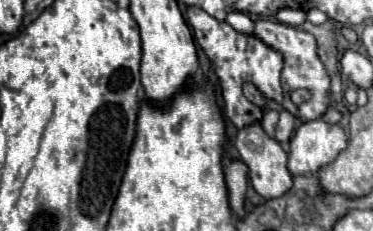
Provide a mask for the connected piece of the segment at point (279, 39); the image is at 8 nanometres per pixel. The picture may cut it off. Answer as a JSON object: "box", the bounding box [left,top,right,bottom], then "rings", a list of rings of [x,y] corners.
{"box":[255,19,331,141],"rings":[[[259,19],[255,23],[255,35],[269,45],[271,49],[279,51],[283,55],[283,71],[281,71],[281,87],[283,91],[293,91],[293,89],[309,89],[311,91],[311,99],[307,103],[299,105],[299,115],[291,115],[289,111],[281,111],[277,129],[275,129],[275,139],[277,141],[289,141],[293,127],[295,127],[295,119],[299,119],[301,123],[319,119],[327,107],[331,105],[331,77],[323,65],[323,61],[317,55],[317,41],[311,33],[291,27],[291,25],[283,25],[279,21],[269,21],[269,19]]]}

